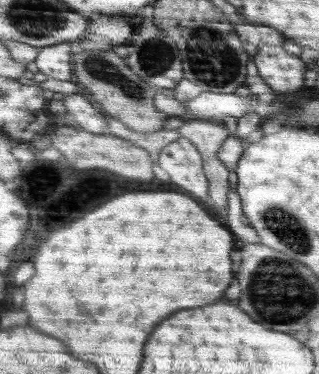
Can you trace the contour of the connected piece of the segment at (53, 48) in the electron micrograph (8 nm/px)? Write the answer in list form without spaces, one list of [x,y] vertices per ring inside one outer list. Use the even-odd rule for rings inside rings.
[[[61,43],[42,48],[38,59],[35,61],[37,67],[49,78],[62,81],[73,81],[75,76],[72,66],[72,54],[75,45],[72,43]]]

